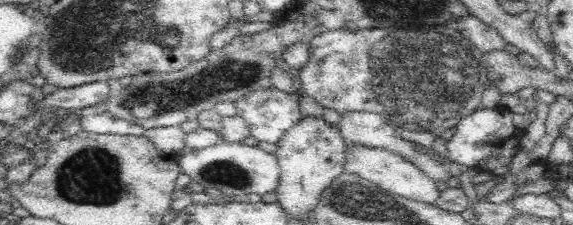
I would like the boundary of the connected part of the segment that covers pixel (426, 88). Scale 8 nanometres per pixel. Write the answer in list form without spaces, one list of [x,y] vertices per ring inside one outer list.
[[[424,25],[408,29],[329,30],[315,36],[309,46],[311,59],[298,72],[305,95],[322,109],[336,111],[342,117],[363,111],[382,115],[384,122],[401,138],[426,149],[481,106],[488,82],[484,53],[462,37],[457,27]]]

